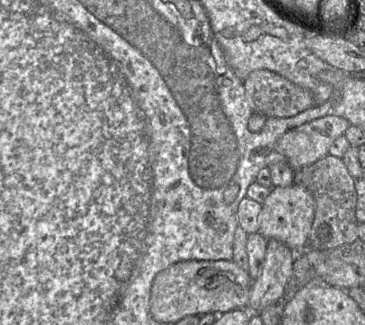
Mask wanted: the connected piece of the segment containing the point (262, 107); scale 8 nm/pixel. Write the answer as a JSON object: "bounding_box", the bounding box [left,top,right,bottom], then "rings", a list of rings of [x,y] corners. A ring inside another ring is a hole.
{"bounding_box":[243,69,315,117],"rings":[[[266,69],[251,72],[243,85],[256,111],[266,117],[293,117],[315,105],[308,90]]]}

